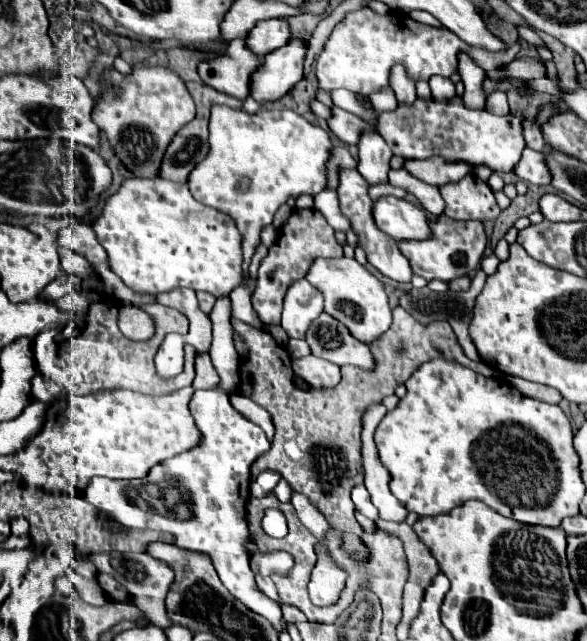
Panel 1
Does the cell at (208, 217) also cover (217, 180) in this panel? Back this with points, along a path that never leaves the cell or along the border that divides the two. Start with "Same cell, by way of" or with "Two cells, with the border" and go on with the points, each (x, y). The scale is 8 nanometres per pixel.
Two cells, with the border (187, 183), (192, 196), (198, 202), (211, 206), (234, 220), (236, 228), (238, 228), (243, 236), (243, 260)

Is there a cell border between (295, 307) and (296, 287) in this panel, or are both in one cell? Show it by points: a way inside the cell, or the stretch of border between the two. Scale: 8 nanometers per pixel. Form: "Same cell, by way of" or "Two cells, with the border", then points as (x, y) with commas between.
Same cell, by way of (291, 303)

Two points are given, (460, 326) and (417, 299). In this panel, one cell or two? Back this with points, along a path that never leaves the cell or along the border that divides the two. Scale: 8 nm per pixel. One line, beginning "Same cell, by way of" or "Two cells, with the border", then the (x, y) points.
Same cell, by way of (439, 307)

